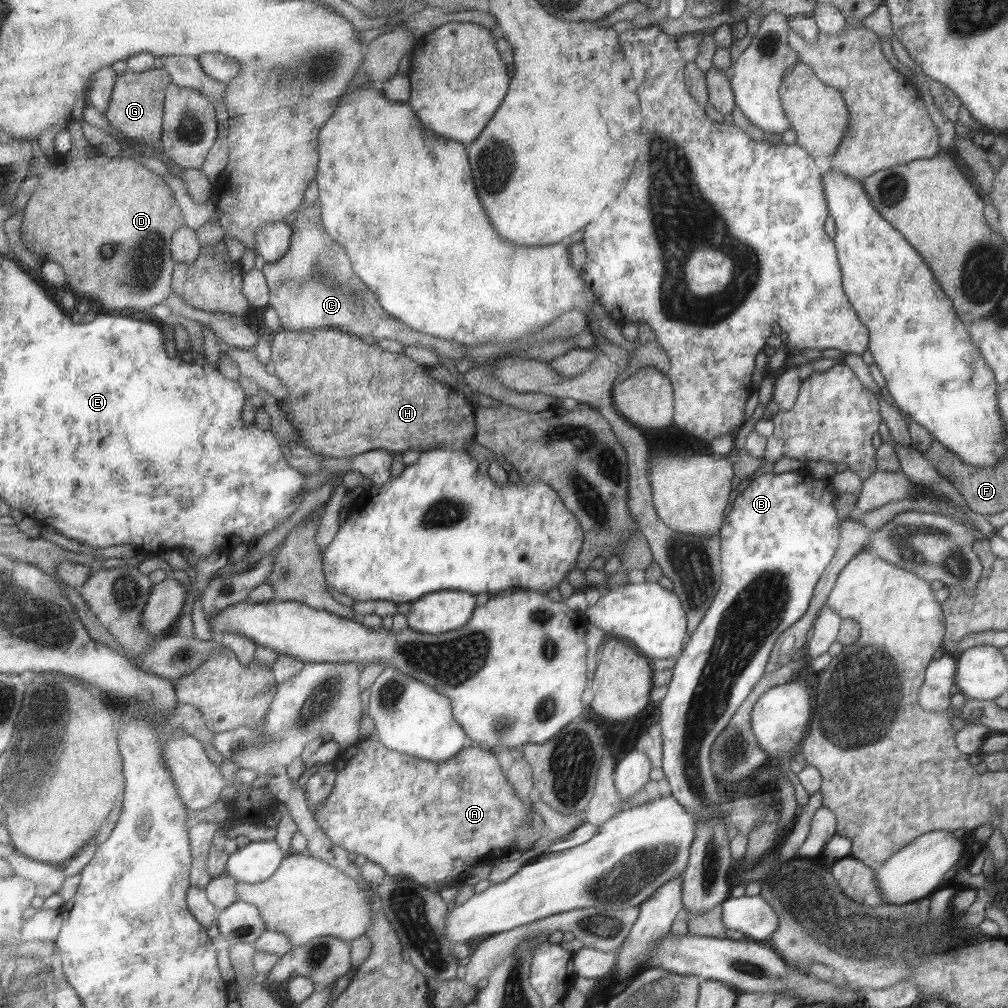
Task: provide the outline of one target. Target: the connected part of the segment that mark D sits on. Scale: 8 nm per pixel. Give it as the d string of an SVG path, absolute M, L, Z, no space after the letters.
M87 137L80 142L80 150L74 148L70 154L68 154L68 160L65 160L64 164L55 163L54 158L46 156L42 152L42 148L38 147L36 152L36 170L38 174L42 176L42 183L34 197L29 202L29 205L25 209L25 217L23 220L23 241L27 245L27 248L35 251L43 256L48 261L56 261L67 270L68 276L72 286L76 292L86 292L86 294L92 294L94 298L100 300L102 306L108 306L110 310L126 310L126 308L136 308L136 310L146 310L150 312L151 308L158 306L158 304L167 303L168 298L172 296L172 292L175 290L175 270L179 265L175 259L174 251L172 250L174 237L180 230L184 229L187 222L187 215L183 210L183 206L180 204L179 198L176 196L175 190L172 186L168 185L168 181L161 174L158 174L155 170L148 168L144 163L134 159L132 156L126 154L122 156L111 157L103 154L92 155L93 144L87 139Z

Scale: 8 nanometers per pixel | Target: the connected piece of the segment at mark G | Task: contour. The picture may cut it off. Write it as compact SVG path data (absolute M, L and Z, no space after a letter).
M154 68L148 72L128 72L119 75L112 104L106 116L124 136L129 137L146 150L164 145L166 101L173 76L166 68Z

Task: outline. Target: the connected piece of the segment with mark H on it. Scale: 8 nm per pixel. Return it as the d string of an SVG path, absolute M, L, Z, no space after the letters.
M280 329L273 333L274 352L273 362L276 363L278 375L290 392L290 404L283 408L288 411L288 418L300 435L300 442L315 454L334 459L354 459L371 450L386 449L396 454L405 453L408 450L418 450L421 453L432 449L458 449L465 450L477 441L479 434L479 422L477 420L477 408L472 400L466 398L463 392L457 388L430 376L430 369L426 365L418 364L416 360L406 356L404 352L389 352L385 344L377 344L357 335L344 332L340 329L308 329L303 331L286 331Z

